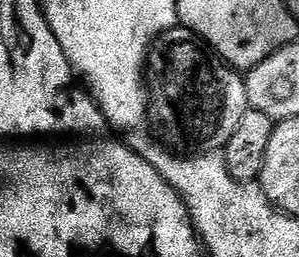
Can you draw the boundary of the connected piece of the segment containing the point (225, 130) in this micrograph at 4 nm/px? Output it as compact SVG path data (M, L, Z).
M182 25L170 27L151 44L145 82L153 100L153 119L163 130L162 138L180 155L222 152L249 110L246 78L230 63L224 63L197 32Z

